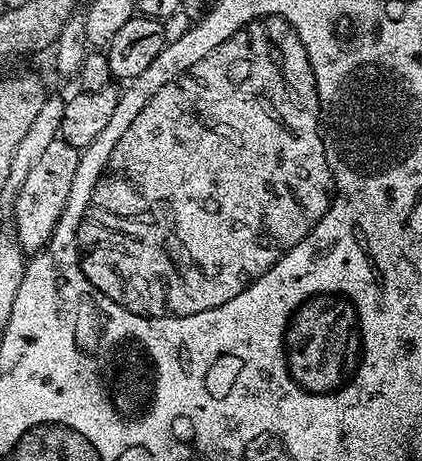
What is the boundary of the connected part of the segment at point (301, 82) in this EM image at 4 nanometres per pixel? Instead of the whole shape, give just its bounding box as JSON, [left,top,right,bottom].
[109,16,333,304]

